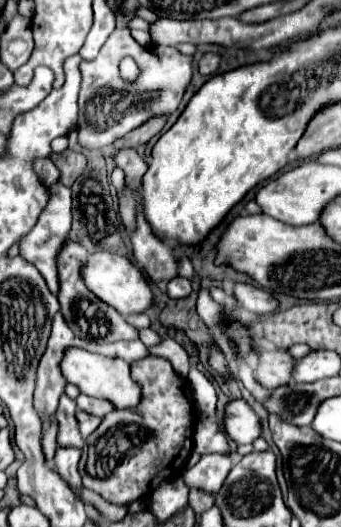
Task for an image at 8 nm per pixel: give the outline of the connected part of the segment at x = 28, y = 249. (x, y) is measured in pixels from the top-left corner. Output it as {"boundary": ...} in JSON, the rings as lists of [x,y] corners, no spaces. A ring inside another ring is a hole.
{"boundary":[[[55,181],[51,187],[51,197],[49,197],[49,203],[47,207],[41,211],[35,227],[23,235],[23,239],[19,239],[19,255],[29,261],[31,265],[37,267],[39,273],[43,273],[45,281],[47,281],[47,287],[51,289],[53,295],[57,295],[59,291],[59,281],[57,281],[57,267],[55,267],[55,255],[59,253],[61,245],[65,243],[67,235],[69,235],[69,229],[71,229],[71,189],[65,187],[63,183]]]}

